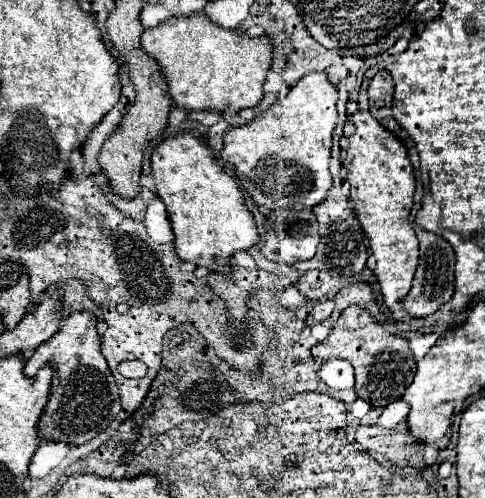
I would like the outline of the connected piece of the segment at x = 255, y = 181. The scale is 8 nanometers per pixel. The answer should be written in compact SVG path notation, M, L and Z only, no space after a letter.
M320 71L304 75L280 101L272 105L270 111L260 115L258 119L250 121L244 127L228 129L224 135L224 147L220 151L220 159L226 167L236 173L240 185L246 187L246 193L254 199L256 205L266 209L306 209L314 207L328 195L332 187L332 177L328 171L330 163L330 147L332 147L332 131L336 127L336 101L338 91L328 81L328 77Z

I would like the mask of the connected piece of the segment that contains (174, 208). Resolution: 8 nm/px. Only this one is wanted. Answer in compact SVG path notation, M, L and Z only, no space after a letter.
M180 133L156 145L152 177L174 229L176 253L184 263L216 273L230 267L236 251L248 251L260 243L254 217L242 203L238 183L216 163L208 143L194 133Z

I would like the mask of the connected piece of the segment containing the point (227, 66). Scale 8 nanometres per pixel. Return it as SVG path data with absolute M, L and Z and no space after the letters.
M204 15L192 17L176 17L152 31L142 33L142 49L160 65L160 71L166 75L168 93L176 107L186 109L190 113L196 111L228 111L236 107L236 111L254 107L262 99L262 85L266 81L266 73L270 69L272 41L268 37L248 39L242 31L226 31L210 23Z

